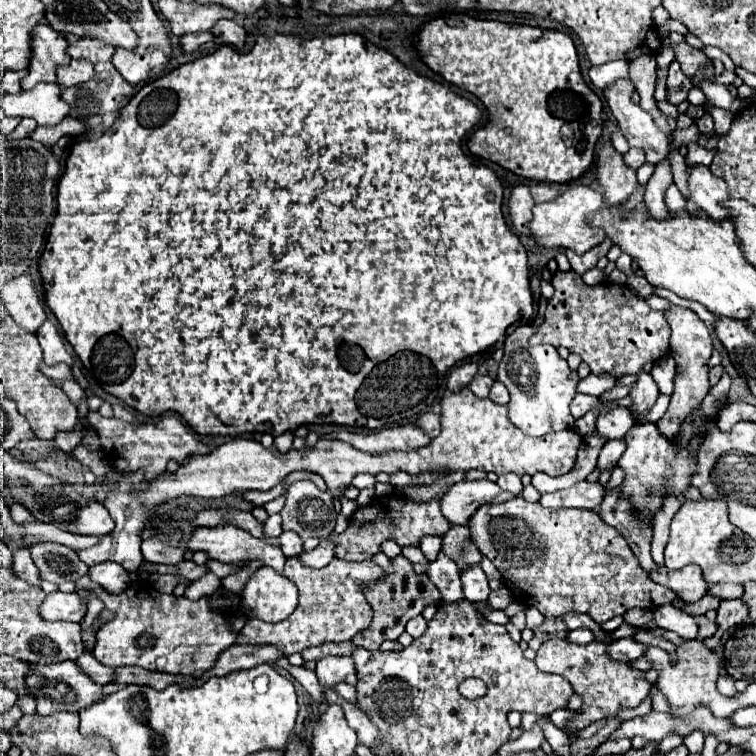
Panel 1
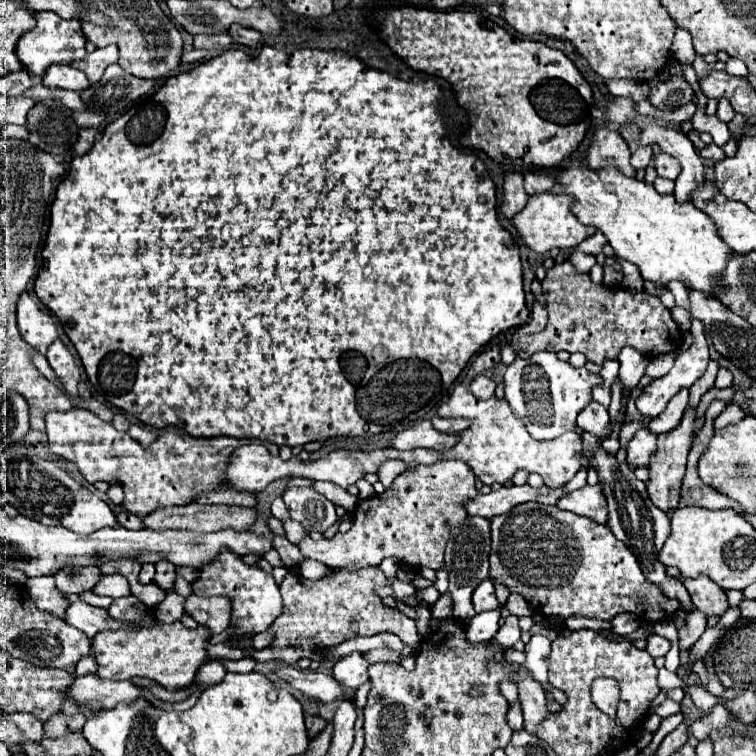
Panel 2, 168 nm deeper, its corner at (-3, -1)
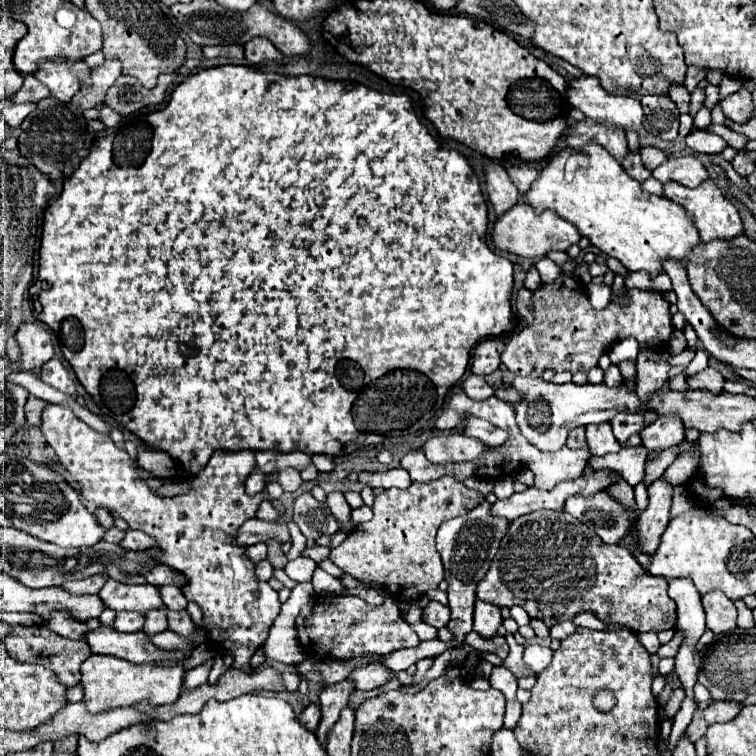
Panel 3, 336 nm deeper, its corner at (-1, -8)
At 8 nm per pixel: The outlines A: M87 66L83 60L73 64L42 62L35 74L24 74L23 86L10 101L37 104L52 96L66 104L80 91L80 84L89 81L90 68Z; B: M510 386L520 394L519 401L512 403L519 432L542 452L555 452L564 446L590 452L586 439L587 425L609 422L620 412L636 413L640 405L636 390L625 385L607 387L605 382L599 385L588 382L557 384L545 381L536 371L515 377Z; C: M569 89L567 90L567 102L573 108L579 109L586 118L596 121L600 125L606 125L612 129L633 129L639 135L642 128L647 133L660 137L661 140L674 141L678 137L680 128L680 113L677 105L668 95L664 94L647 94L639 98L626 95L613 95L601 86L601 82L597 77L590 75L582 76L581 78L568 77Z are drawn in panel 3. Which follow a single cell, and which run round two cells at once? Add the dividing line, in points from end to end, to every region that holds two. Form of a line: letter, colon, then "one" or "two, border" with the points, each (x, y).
A: two, border (34, 74), (48, 89), (50, 95)
B: two, border (585, 426), (581, 425), (573, 428), (565, 439), (566, 445)
C: two, border (640, 98), (642, 113), (642, 127)

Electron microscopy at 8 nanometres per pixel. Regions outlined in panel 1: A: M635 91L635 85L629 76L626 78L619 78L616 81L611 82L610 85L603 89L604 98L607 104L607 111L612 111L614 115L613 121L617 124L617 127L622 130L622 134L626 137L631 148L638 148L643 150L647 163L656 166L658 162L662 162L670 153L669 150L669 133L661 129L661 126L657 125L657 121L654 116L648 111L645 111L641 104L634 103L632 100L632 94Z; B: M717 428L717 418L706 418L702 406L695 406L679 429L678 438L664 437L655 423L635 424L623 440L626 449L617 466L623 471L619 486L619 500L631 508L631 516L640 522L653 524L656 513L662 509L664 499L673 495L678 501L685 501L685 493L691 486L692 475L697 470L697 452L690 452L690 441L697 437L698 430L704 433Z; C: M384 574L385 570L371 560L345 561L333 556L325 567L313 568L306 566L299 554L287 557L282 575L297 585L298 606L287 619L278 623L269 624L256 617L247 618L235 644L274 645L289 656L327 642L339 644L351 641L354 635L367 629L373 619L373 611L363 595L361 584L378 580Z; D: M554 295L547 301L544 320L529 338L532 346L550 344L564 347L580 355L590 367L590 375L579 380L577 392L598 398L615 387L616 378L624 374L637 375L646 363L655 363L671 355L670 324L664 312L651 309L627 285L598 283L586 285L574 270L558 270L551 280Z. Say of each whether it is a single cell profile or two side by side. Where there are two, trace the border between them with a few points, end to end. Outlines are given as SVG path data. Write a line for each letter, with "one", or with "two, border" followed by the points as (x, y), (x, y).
A: one
B: one
C: one
D: two, border (590, 372), (596, 375), (607, 373), (615, 378)

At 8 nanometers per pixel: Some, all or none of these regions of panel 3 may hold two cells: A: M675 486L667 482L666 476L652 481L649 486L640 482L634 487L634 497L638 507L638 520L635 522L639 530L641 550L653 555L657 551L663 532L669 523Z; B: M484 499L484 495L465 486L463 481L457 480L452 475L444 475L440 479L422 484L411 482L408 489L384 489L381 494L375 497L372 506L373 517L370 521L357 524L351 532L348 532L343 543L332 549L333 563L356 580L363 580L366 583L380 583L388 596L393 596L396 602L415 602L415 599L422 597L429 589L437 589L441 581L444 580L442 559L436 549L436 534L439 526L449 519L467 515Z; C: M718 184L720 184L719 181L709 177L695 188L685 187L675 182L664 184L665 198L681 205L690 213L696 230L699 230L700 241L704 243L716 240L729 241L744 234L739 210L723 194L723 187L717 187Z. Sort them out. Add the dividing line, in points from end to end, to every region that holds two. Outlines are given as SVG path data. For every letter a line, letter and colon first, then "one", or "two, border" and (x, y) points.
A: two, border (647, 486), (646, 506), (638, 511)
B: one
C: one

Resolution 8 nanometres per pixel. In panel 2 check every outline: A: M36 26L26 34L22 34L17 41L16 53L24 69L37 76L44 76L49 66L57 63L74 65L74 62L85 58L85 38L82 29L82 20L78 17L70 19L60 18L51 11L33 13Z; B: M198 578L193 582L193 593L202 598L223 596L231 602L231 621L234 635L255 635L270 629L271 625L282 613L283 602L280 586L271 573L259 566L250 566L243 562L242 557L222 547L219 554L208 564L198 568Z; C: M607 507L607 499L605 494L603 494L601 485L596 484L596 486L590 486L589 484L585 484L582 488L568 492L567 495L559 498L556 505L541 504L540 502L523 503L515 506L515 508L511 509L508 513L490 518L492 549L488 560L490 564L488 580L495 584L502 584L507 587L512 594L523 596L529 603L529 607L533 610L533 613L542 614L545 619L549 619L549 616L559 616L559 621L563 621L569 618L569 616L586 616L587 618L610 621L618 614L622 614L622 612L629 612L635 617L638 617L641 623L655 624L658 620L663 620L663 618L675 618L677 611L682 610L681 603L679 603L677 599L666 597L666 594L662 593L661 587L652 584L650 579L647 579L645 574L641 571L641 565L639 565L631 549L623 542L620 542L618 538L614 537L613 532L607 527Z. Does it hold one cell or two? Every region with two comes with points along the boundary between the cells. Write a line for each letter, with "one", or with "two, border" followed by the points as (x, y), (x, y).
A: one
B: one
C: two, border (556, 504), (560, 509), (572, 511), (588, 517), (596, 523), (606, 525)

